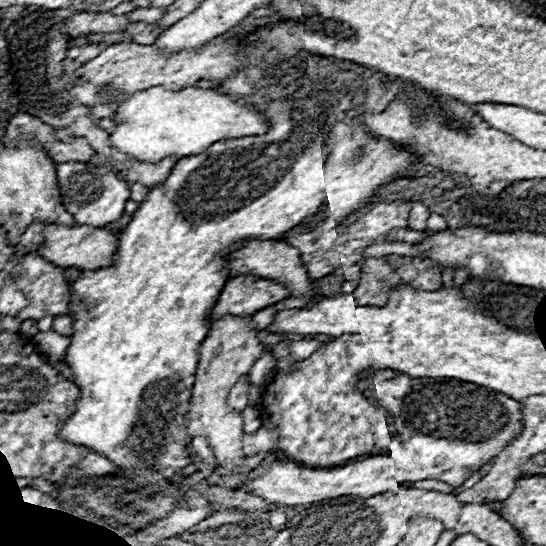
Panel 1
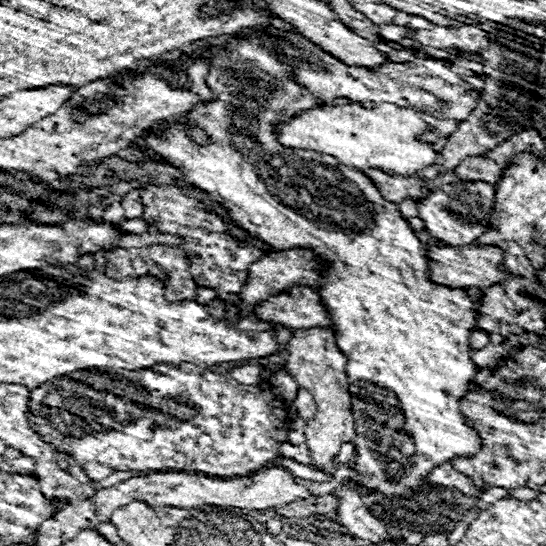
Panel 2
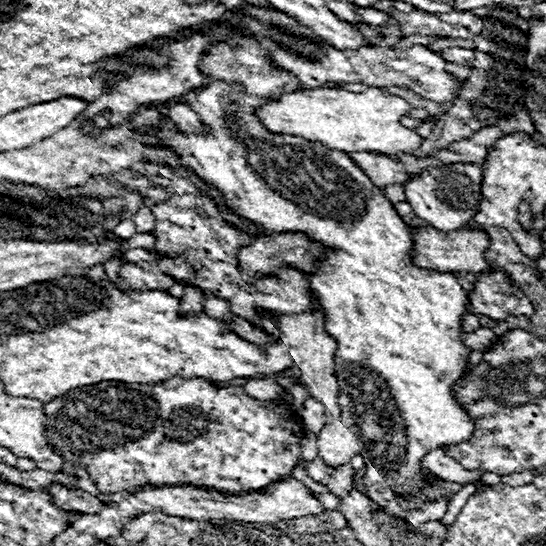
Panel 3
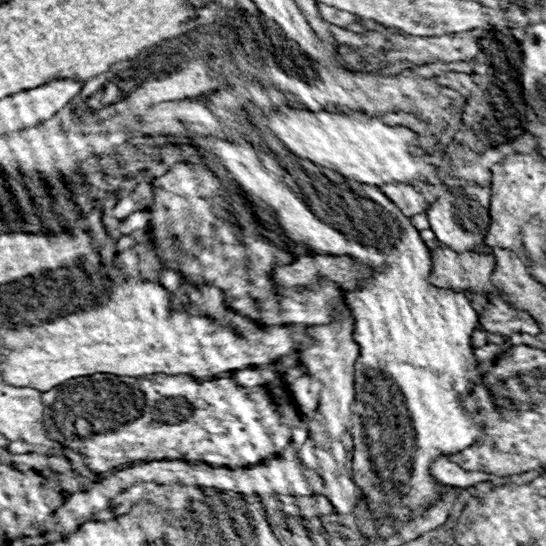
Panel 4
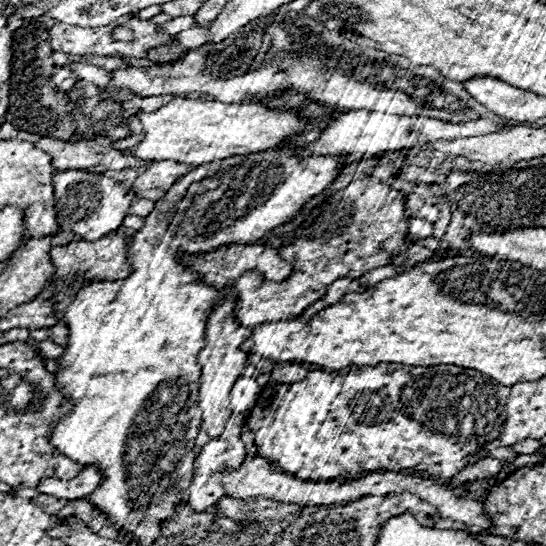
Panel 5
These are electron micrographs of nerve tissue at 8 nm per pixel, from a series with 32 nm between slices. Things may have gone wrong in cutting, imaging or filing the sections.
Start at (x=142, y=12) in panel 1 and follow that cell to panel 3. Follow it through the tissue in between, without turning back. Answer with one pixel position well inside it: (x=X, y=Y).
(x=373, y=16)

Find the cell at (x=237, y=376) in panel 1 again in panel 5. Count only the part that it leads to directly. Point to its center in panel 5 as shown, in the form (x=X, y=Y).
(x=222, y=363)

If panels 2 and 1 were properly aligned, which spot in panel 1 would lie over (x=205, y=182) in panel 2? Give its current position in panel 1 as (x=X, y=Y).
(x=348, y=199)

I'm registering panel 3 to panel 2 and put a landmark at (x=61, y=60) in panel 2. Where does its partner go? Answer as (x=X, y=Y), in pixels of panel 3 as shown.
(x=72, y=75)

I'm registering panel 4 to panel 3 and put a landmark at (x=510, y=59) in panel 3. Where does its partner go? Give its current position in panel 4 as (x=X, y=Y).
(x=507, y=82)

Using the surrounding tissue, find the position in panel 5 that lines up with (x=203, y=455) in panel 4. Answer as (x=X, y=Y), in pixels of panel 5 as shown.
(x=341, y=466)

